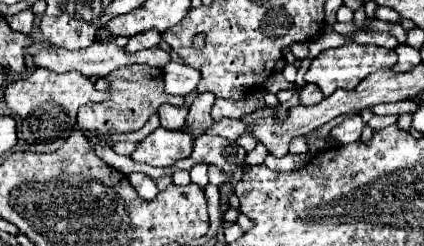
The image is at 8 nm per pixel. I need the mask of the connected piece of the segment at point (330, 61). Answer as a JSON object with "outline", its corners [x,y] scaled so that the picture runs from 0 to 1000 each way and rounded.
{"outline":[[[811,179],[797,195],[778,195],[755,211],[736,252],[726,293],[717,301],[717,333],[745,341],[764,390],[778,390],[788,366],[811,358],[811,366],[835,366],[868,301],[887,293],[887,285],[906,285],[906,276],[925,276],[934,260],[934,211],[915,203],[915,195],[896,195],[882,179]]]}

